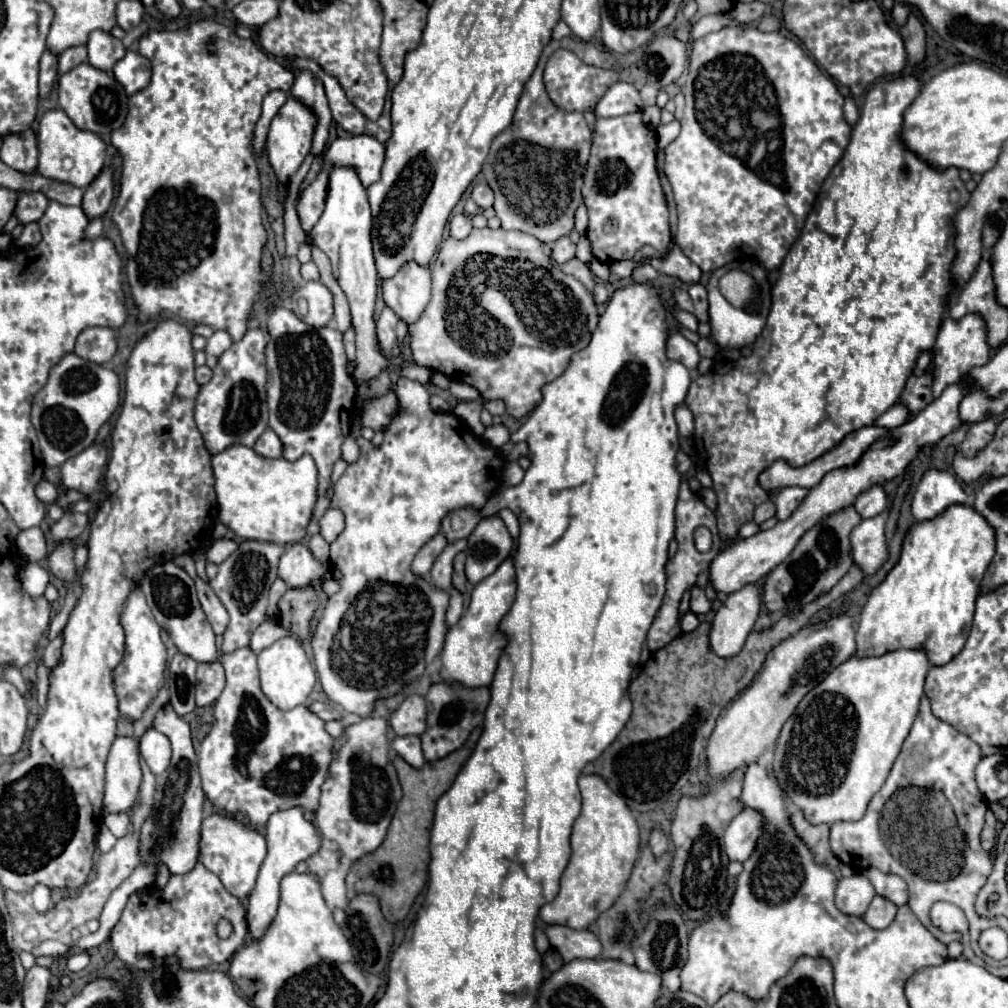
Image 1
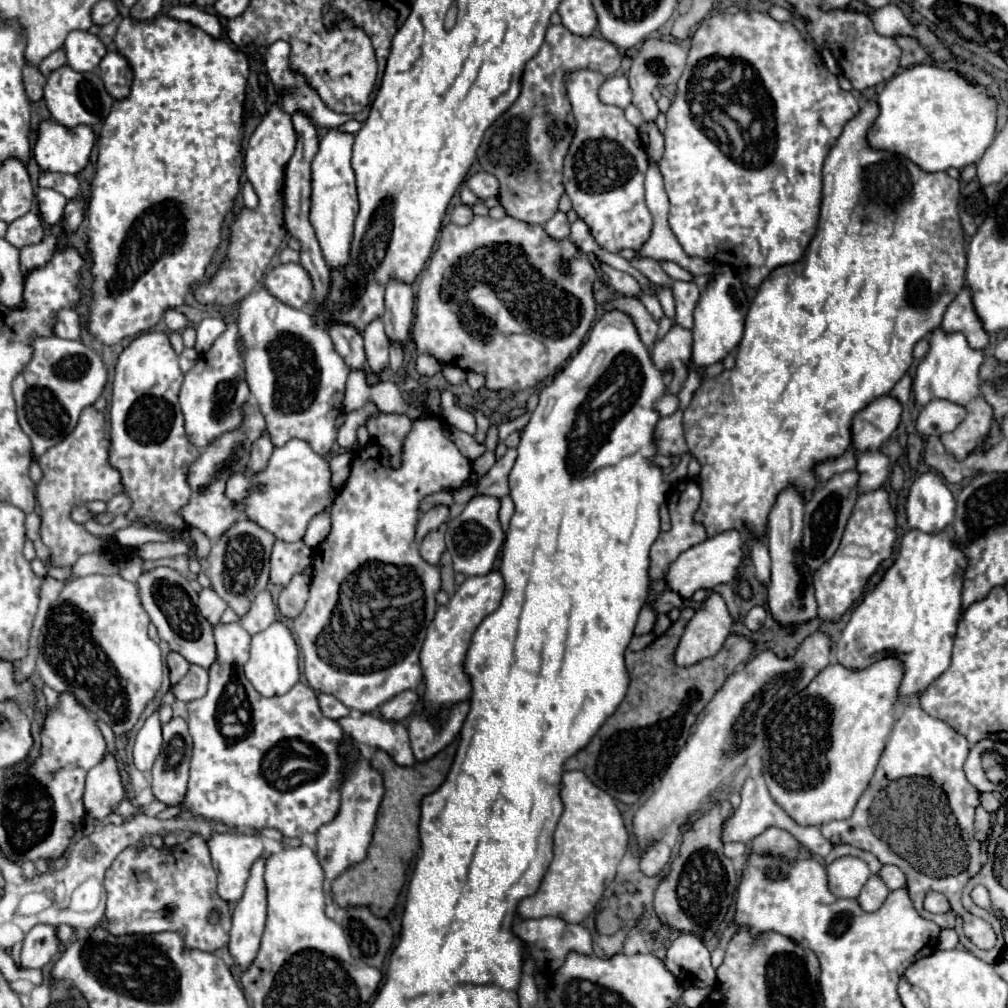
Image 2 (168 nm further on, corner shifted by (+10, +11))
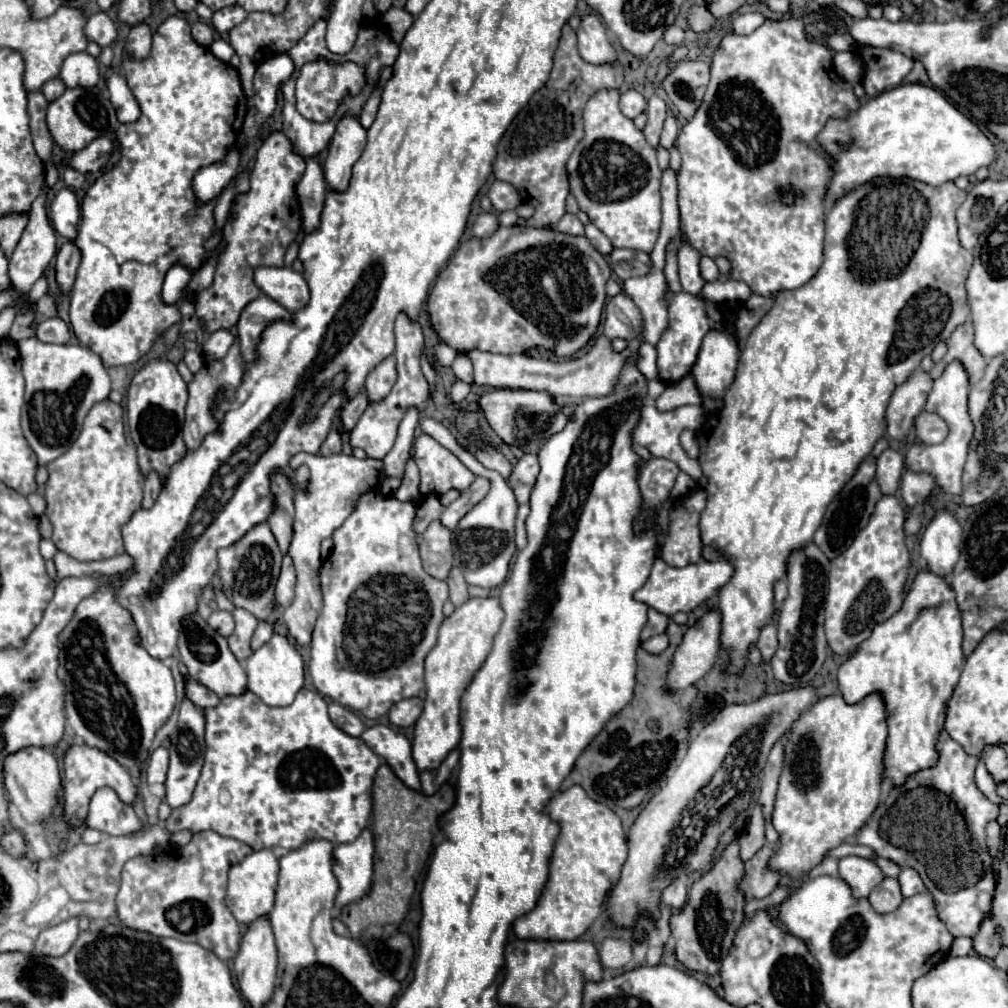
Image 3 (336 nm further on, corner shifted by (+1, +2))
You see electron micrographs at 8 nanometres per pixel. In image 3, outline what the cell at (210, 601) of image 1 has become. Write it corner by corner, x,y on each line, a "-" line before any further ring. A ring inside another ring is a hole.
212,611
212,615
208,617
208,625
212,629
216,629
220,635
228,637
234,631
234,619
230,611

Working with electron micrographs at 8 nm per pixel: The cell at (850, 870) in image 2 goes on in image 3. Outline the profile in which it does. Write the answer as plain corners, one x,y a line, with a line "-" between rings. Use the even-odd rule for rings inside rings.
844,857
838,863
840,877
850,885
854,899
866,899
870,891
882,883
884,875
874,861
864,857

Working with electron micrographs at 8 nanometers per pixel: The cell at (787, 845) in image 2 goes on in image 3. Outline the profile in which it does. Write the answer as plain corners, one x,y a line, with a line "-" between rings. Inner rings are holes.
766,845
752,859
748,859
744,863
746,865
746,875
744,875
742,883
740,883
740,889
746,895
746,899
750,899
750,897
756,897
756,899
766,897
780,883
782,873
768,867
768,861
770,861
770,857
774,853
776,853
776,849

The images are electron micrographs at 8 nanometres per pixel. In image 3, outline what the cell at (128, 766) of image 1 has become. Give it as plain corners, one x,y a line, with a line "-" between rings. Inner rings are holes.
102,787
94,793
86,825
108,835
128,835
142,827
134,809
126,805
110,787

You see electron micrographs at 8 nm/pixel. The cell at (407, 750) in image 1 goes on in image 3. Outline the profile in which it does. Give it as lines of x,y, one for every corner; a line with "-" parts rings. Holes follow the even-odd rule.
374,725
368,727
360,739
394,769
404,785
414,791
422,789
418,769
412,759
412,743
404,733
394,731
388,725

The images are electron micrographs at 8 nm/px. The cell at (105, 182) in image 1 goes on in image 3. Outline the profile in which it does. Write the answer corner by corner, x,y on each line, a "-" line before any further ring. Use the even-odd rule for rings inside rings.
66,241
60,247
60,251
56,255
56,281
60,283
62,291
72,289
80,259
82,259
82,253
74,241

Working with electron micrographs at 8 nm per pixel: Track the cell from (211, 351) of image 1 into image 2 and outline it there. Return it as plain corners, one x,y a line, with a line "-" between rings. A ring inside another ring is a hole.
203,318
199,324
197,324
197,342
195,342
195,350
201,354
201,352
207,352
211,348
211,344
225,332
225,322
221,318

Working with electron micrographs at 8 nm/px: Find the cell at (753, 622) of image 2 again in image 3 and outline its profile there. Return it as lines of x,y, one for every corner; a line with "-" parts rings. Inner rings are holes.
768,623
768,625
764,625
764,627
760,629
760,637
758,637
758,643
756,643
756,645
758,645
762,657
764,657
766,661
770,661
772,655
774,655
774,651
776,651
776,647
778,647
776,627
774,627
772,623

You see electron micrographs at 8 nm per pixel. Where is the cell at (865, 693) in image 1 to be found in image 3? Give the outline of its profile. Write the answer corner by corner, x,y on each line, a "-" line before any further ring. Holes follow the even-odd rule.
870,693
854,705
846,703
842,695
822,697
792,723
784,745
784,769
772,813
772,825
780,833
780,847
770,859
770,869
778,869
792,879
802,879
832,847
838,847
866,823
880,803
886,737
886,703
880,693

